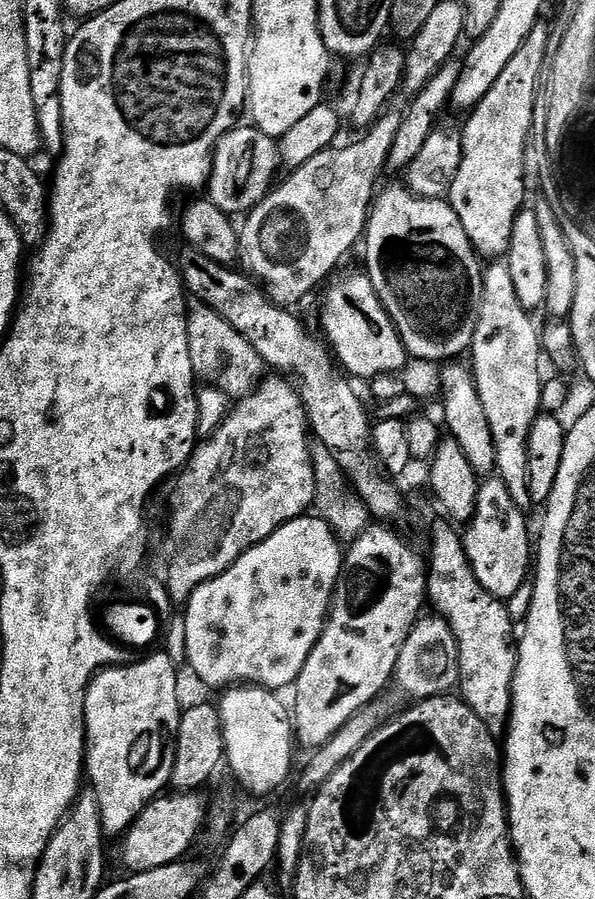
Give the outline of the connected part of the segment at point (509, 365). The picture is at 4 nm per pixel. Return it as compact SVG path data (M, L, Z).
M500 262L489 264L492 265L489 268L487 265L482 272L482 291L478 296L476 329L474 330L474 338L470 349L470 357L472 356L470 371L476 377L478 398L482 398L482 410L486 412L486 422L490 426L490 434L494 438L494 450L496 451L495 475L508 487L512 499L517 504L524 506L527 505L528 500L528 472L530 473L528 439L530 438L530 430L542 408L540 332L538 331L538 324L536 328L535 322L531 320L533 317L530 312L519 304L507 267Z

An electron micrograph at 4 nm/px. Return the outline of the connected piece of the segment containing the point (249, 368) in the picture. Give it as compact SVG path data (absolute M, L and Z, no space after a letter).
M194 302L188 309L187 344L193 375L223 390L231 399L243 399L259 385L265 362L252 344L211 307Z

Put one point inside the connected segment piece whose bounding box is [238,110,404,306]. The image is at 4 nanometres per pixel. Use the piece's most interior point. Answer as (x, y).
(292, 240)

